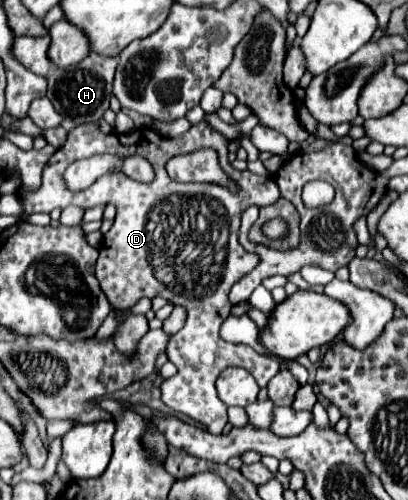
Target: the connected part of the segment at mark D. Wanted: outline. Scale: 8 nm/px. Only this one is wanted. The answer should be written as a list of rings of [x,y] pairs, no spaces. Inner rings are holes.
[[[206,117],[192,125],[180,137],[162,137],[154,129],[136,129],[132,133],[100,133],[94,123],[78,125],[68,133],[66,143],[50,157],[42,171],[42,183],[38,189],[18,191],[18,199],[24,207],[20,221],[26,221],[32,213],[50,213],[54,207],[78,205],[82,209],[94,207],[98,203],[114,203],[118,213],[114,225],[104,235],[100,257],[96,263],[96,279],[108,301],[116,307],[132,307],[140,297],[164,297],[174,305],[184,305],[188,309],[186,325],[170,339],[166,349],[168,359],[178,367],[178,373],[162,383],[162,401],[176,413],[184,413],[194,421],[200,421],[210,433],[222,433],[226,425],[226,405],[218,399],[214,381],[230,365],[244,367],[252,371],[260,387],[280,371],[280,361],[256,353],[250,345],[224,341],[220,327],[230,315],[228,291],[258,265],[258,255],[248,253],[240,241],[240,217],[250,205],[270,205],[278,199],[278,185],[274,179],[254,175],[250,171],[236,171],[228,161],[230,141],[210,127]],[[198,147],[214,147],[218,153],[220,166],[226,173],[238,173],[238,185],[246,193],[248,201],[242,203],[228,189],[212,183],[178,183],[167,175],[166,164],[170,157],[194,151]],[[92,153],[140,153],[148,155],[156,169],[152,183],[138,183],[126,175],[112,173],[100,177],[86,191],[70,191],[62,173],[70,163],[82,155]]]

